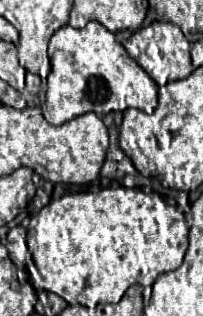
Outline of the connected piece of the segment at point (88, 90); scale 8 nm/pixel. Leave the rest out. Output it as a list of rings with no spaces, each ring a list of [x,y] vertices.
[[[95,20],[81,30],[71,26],[59,28],[51,36],[49,58],[51,74],[47,76],[47,100],[43,114],[53,126],[61,126],[87,112],[105,116],[111,110],[137,108],[145,114],[153,114],[157,106],[157,84],[133,58],[129,58],[115,36]]]

